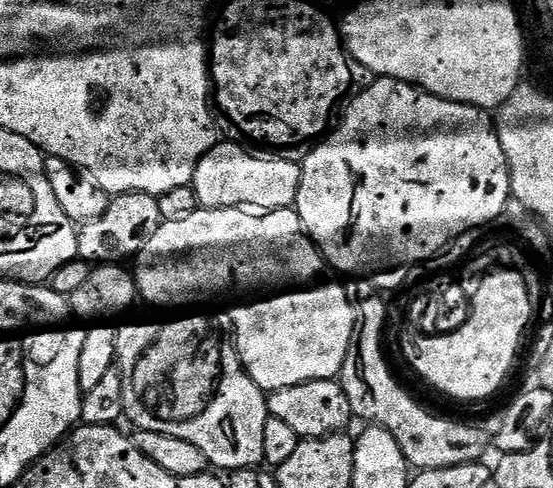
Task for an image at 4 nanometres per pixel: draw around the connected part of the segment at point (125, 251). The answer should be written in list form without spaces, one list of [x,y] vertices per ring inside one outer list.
[[[140,191],[114,196],[109,209],[105,209],[101,217],[79,227],[79,258],[92,265],[122,264],[127,261],[123,259],[134,260],[164,222],[156,196]]]

